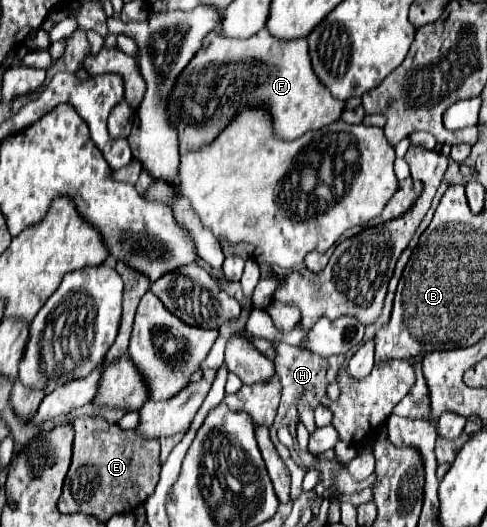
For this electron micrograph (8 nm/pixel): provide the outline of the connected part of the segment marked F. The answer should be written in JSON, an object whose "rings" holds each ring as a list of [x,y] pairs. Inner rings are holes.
{"rings":[[[266,28],[246,40],[224,38],[210,32],[202,48],[194,54],[194,60],[190,60],[182,76],[178,76],[166,106],[170,126],[174,126],[180,136],[180,154],[200,150],[214,142],[222,128],[246,108],[266,110],[272,118],[274,136],[280,140],[294,140],[308,130],[318,130],[336,122],[344,110],[344,102],[334,100],[314,76],[306,38],[276,40]],[[246,58],[256,58],[252,72],[246,66],[240,68],[240,62],[246,62]]]}

